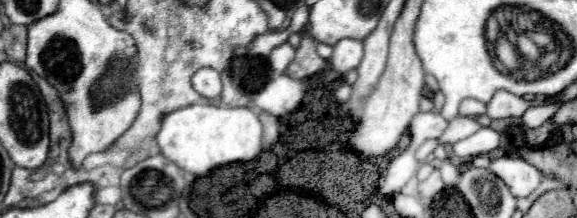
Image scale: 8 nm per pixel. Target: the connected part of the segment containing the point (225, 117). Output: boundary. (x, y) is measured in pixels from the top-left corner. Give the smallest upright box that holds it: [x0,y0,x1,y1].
[156,103,262,177]

